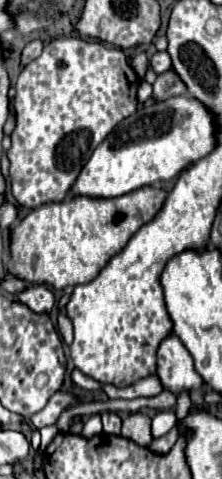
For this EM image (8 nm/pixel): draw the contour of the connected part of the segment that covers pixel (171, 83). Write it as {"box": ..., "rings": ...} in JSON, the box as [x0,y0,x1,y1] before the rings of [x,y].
{"box":[152,70,186,102],"rings":[[[168,70],[166,74],[160,74],[154,82],[154,94],[152,98],[156,102],[162,102],[166,98],[172,98],[172,96],[180,96],[186,92],[186,84],[178,78],[178,74],[174,70]]]}

